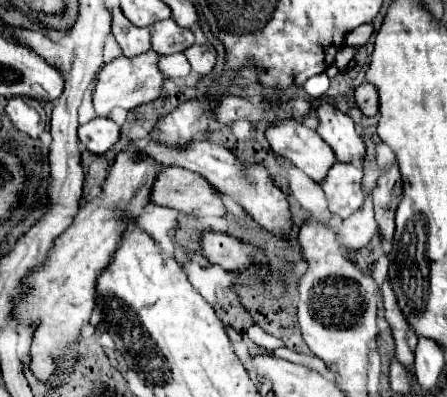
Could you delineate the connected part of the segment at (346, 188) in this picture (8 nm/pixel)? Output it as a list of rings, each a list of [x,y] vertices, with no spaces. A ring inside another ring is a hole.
[[[336,163],[320,183],[330,211],[340,219],[350,217],[364,205],[366,197],[362,191],[362,177],[364,173],[360,167],[352,163]]]

